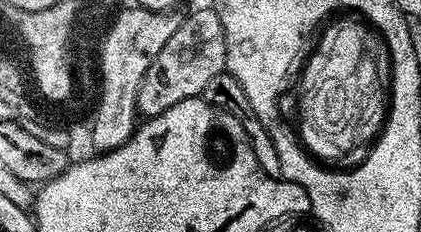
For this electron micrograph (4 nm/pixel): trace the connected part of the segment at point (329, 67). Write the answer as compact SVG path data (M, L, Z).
M343 18L343 22L331 21L331 26L321 31L322 39L306 71L305 66L301 71L302 94L297 95L296 118L302 121L300 141L315 159L330 164L338 164L334 162L356 153L361 146L369 147L377 139L388 113L390 53L386 43L365 21Z

